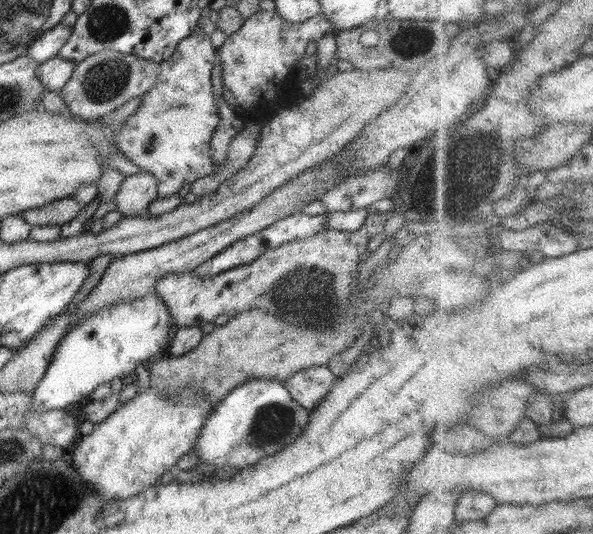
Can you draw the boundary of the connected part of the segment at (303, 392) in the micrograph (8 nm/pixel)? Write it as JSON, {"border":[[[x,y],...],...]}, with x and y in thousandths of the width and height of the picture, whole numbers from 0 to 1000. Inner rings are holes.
{"border":[[[535,685],[492,700],[476,721],[489,734],[494,749],[524,772],[551,742],[565,713],[567,706],[555,687]]]}

